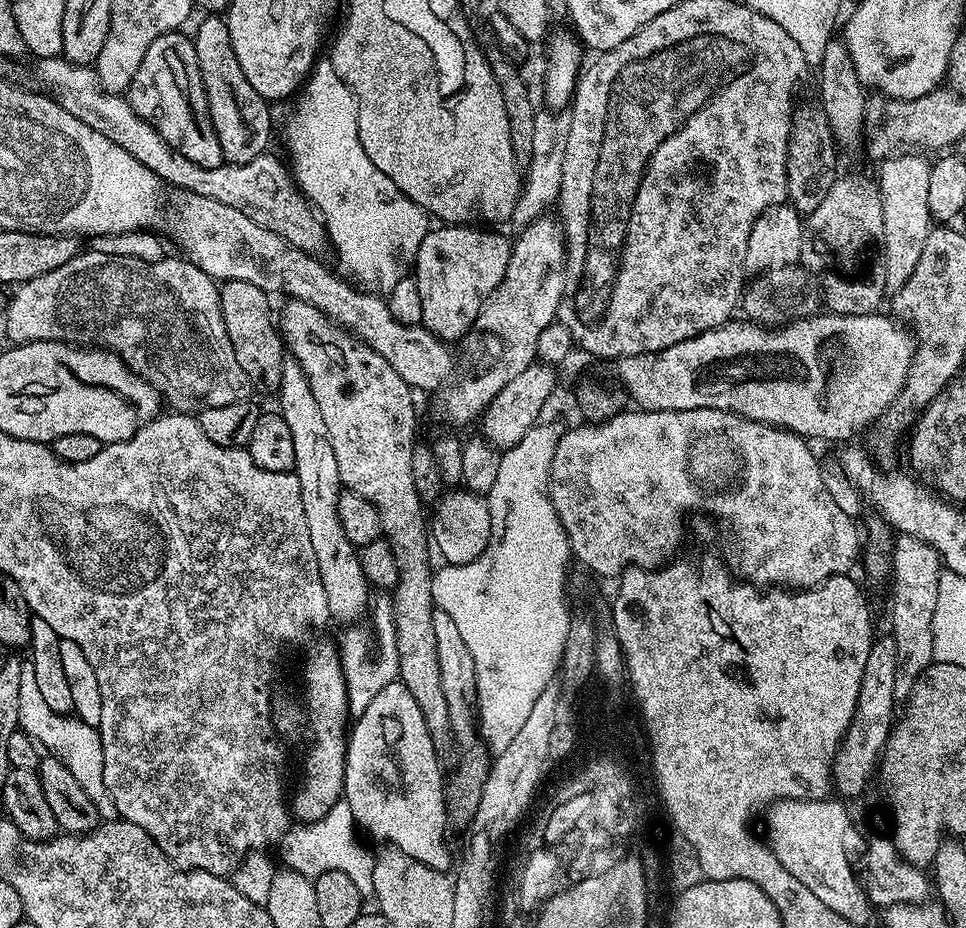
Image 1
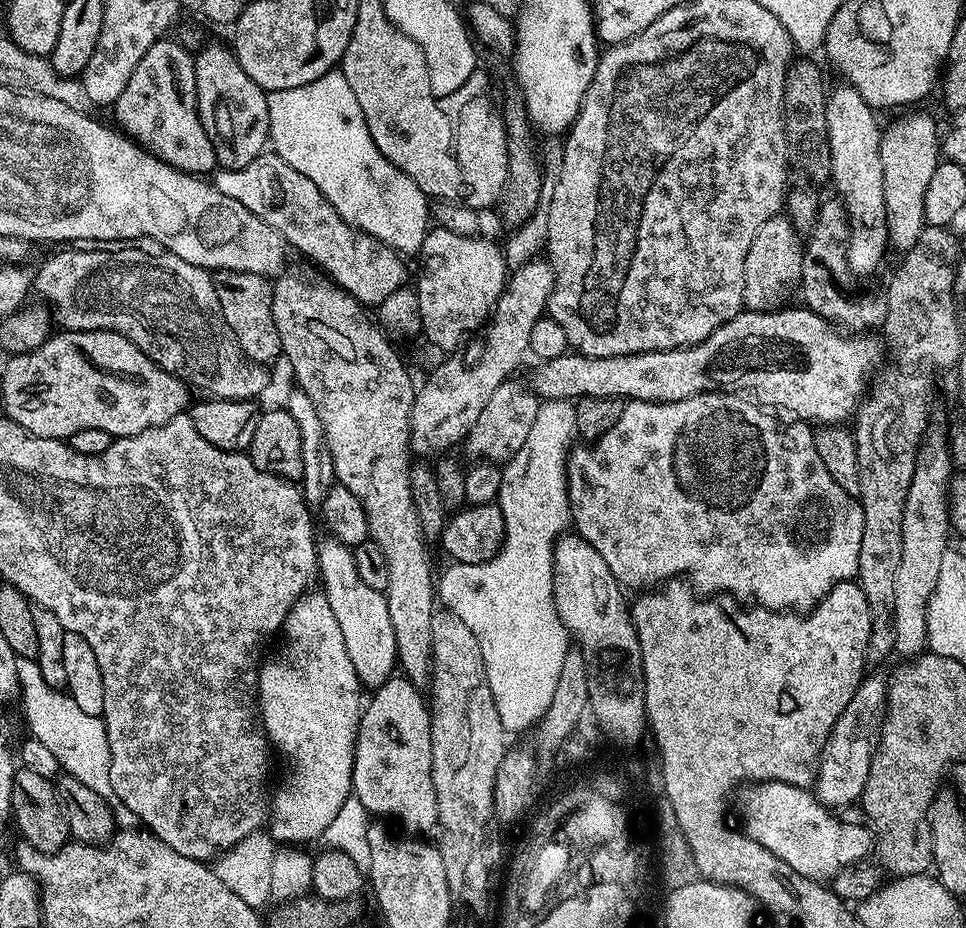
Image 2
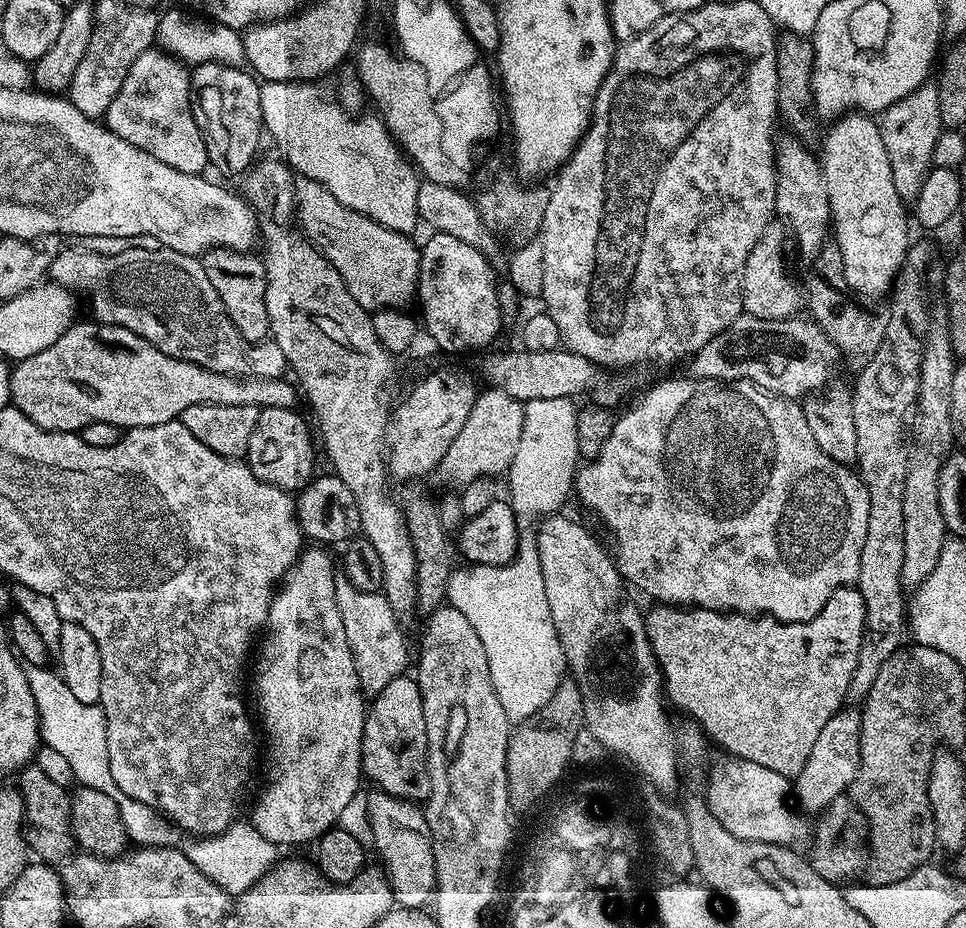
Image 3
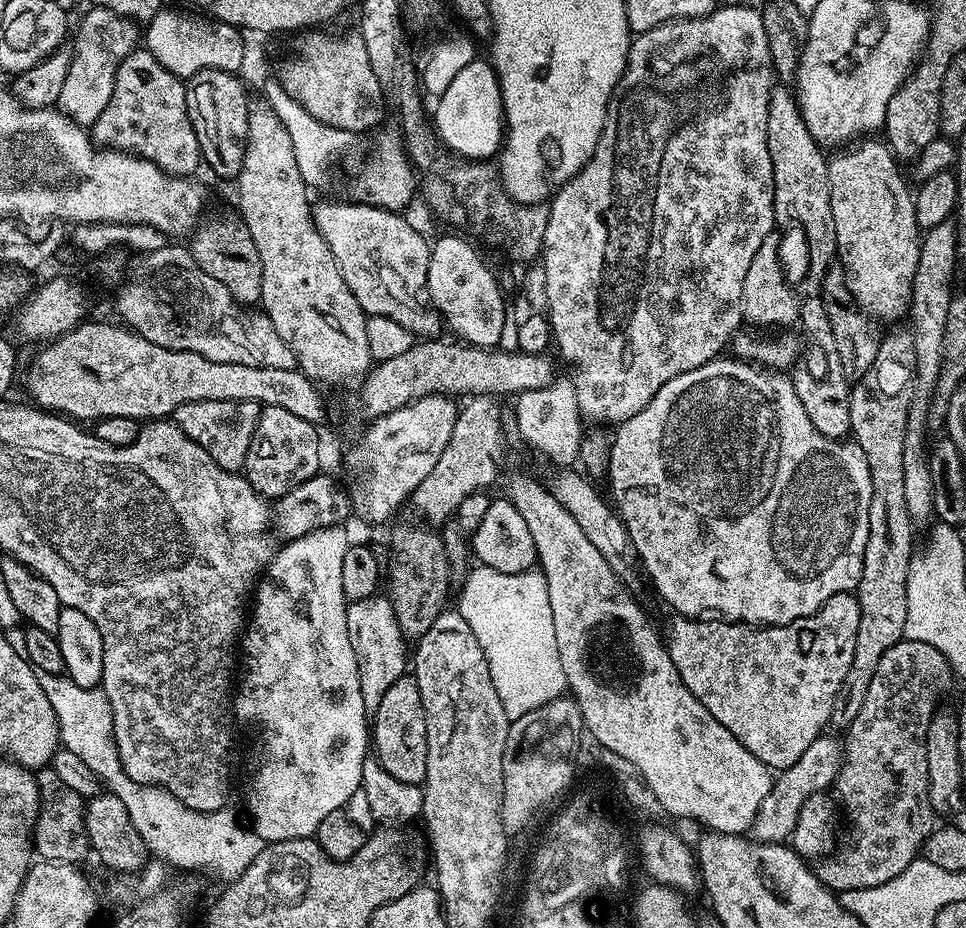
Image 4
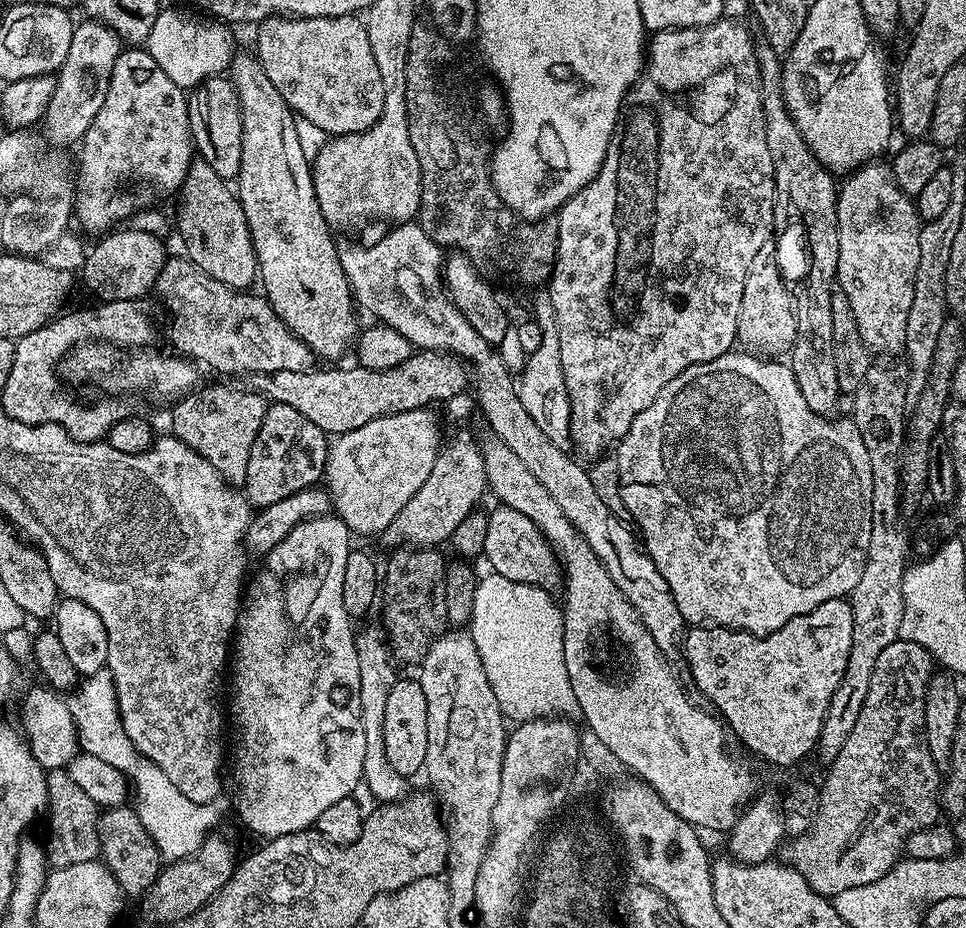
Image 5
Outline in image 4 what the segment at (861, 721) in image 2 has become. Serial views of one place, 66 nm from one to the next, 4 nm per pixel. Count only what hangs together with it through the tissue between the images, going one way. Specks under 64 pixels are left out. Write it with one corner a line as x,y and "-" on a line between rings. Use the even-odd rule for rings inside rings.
821,734
814,742
810,742
802,758
798,758
794,766
783,769
773,779
770,794
766,796
766,802
762,802
759,814
751,826
751,839
761,844
785,843
795,830
799,811
802,810
806,800
827,793
835,785
840,766
844,763
844,750
839,739
835,740
828,735

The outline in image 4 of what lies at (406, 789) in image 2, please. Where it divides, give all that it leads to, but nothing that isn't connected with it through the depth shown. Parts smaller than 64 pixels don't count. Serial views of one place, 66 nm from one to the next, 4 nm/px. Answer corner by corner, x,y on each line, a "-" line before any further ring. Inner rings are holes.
411,675
400,676
398,682
394,682
390,690
386,690
370,724
370,740
374,745
375,759
379,760
387,772
394,774
398,782
423,785
426,778
426,714
422,706
422,694
418,694
418,686

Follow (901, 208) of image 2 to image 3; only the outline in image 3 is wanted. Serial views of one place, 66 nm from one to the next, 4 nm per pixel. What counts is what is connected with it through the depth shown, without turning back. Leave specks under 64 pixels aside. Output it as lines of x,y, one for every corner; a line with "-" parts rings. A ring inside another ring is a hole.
925,82
918,90
906,94
906,98
885,108
883,112
879,113
878,123
882,143
886,146
886,158
890,158
890,170
894,172
894,190
898,190
898,194
905,202
915,201
918,190
922,190
922,182
926,178
926,174
933,168
934,142
938,142
938,134
944,128
935,83

